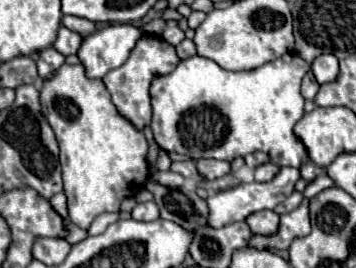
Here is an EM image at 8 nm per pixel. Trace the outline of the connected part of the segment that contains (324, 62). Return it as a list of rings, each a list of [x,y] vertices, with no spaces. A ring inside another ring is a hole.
[[[321,55],[311,65],[319,83],[329,83],[339,75],[339,61],[335,55]]]

